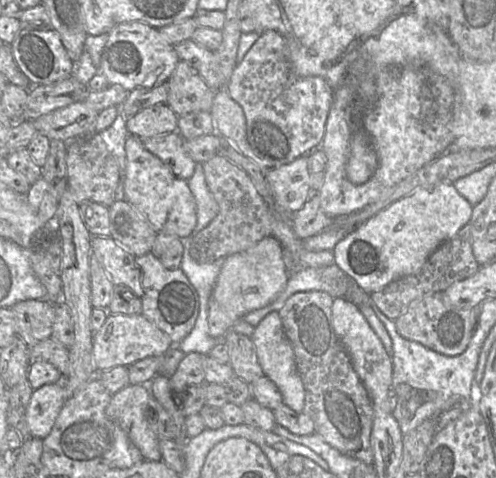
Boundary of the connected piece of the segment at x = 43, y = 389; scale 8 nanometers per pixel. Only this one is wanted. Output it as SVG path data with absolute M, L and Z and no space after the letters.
M63 378L58 383L46 384L33 391L26 410L31 436L44 439L50 434L67 399Z

